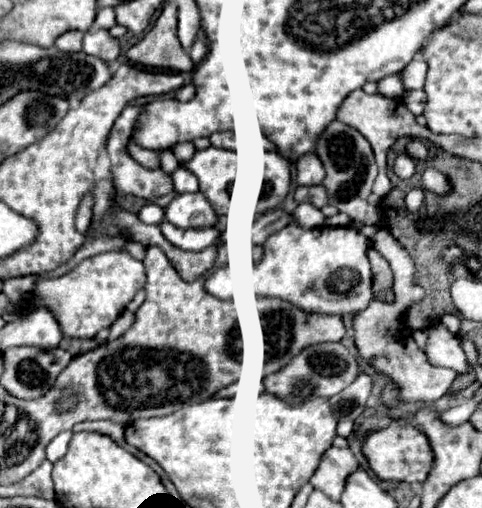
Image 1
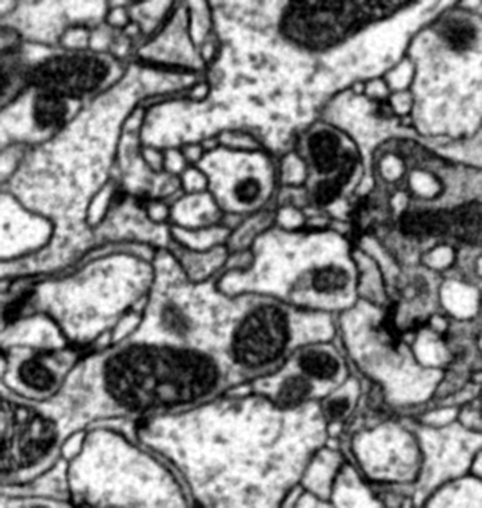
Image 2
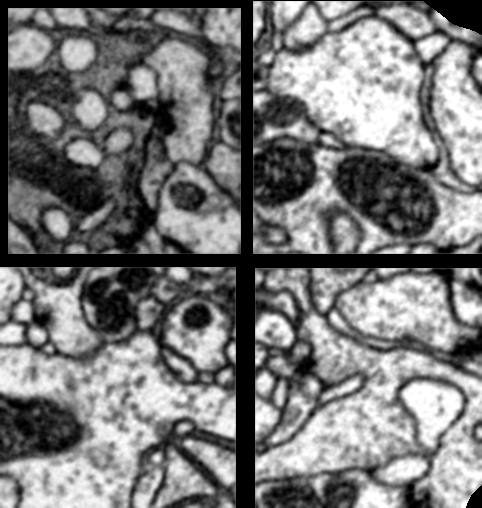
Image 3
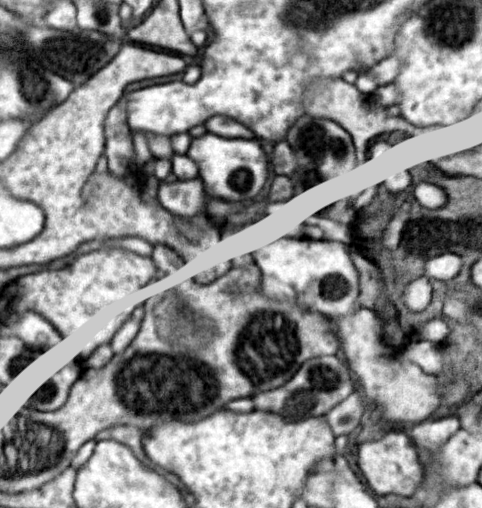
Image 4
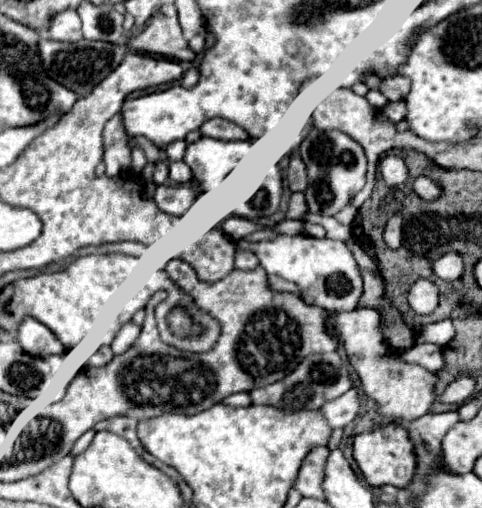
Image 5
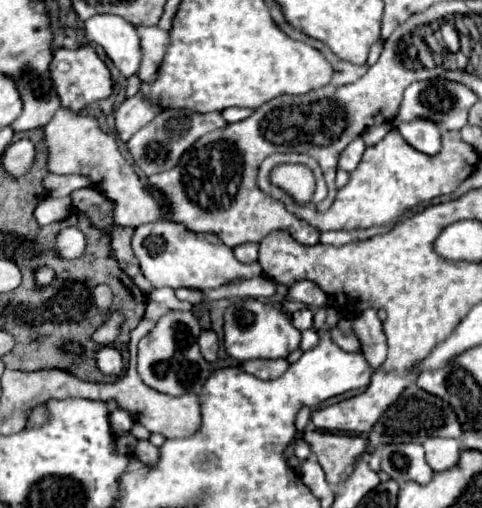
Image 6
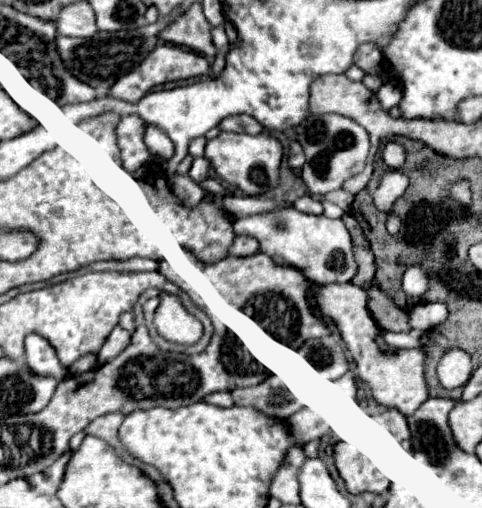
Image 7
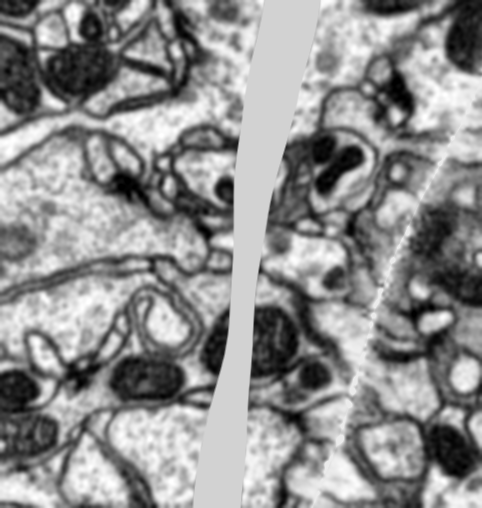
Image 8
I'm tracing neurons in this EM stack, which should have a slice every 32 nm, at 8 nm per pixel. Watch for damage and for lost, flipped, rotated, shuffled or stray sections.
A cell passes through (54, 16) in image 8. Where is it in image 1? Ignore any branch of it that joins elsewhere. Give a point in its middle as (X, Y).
(71, 40)

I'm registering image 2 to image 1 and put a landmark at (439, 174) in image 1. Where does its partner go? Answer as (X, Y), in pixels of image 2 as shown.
(427, 175)

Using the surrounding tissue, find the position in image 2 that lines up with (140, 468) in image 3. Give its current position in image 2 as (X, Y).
(215, 32)

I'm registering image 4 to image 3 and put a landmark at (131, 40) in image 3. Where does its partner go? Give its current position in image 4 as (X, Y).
(464, 389)

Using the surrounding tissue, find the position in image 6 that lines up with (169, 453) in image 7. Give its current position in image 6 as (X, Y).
(282, 52)

